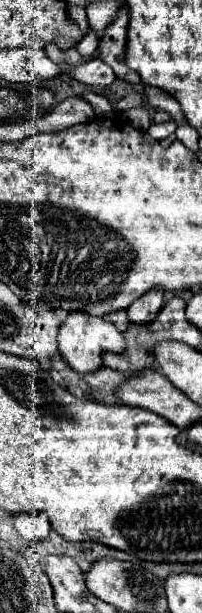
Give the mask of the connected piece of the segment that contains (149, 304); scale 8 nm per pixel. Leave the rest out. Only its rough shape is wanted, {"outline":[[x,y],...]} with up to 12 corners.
{"outline":[[161,291],[145,293],[127,309],[129,323],[147,325],[163,307]]}

